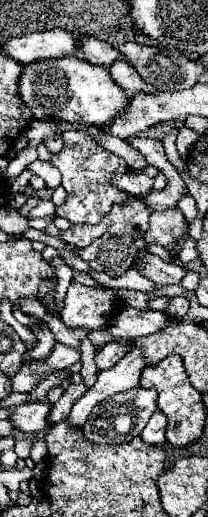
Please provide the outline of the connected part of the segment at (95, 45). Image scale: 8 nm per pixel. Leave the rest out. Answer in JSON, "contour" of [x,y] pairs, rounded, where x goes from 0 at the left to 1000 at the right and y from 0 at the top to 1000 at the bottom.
{"contour":[[[380,72],[389,91],[380,91],[380,114],[409,114],[447,126],[543,126],[572,114],[601,114],[563,95],[543,95],[524,83],[476,79],[457,72]]]}

